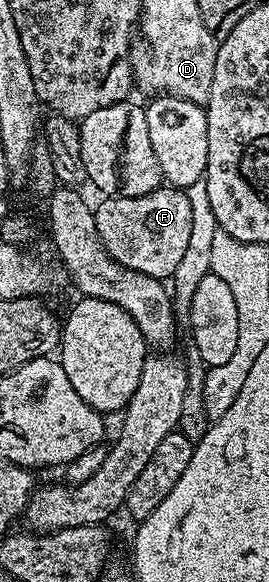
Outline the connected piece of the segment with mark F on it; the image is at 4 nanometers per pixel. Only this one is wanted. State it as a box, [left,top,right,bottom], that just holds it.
[95,186,192,281]

